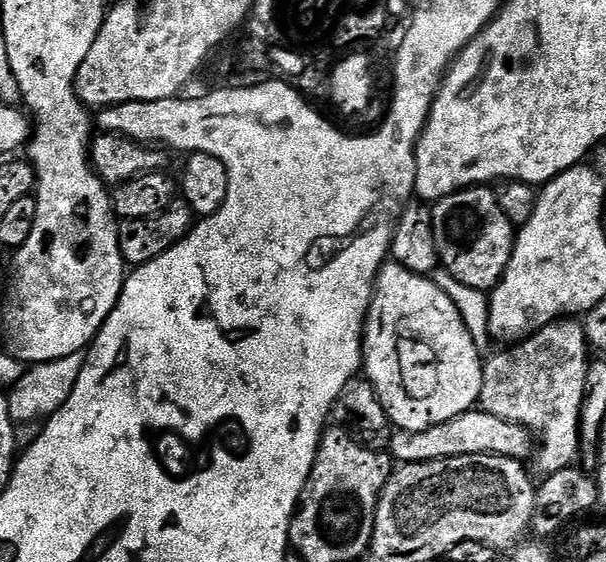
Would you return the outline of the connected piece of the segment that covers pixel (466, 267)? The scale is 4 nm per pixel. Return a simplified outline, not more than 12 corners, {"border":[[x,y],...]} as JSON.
{"border":[[487,186],[434,201],[442,267],[494,289],[516,225]]}

